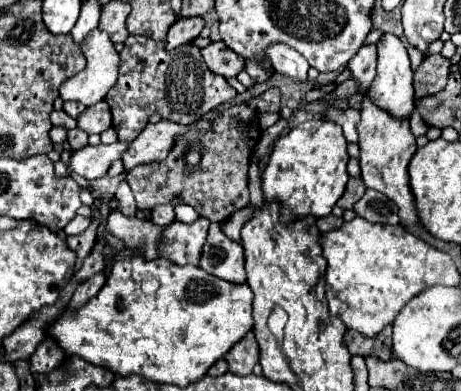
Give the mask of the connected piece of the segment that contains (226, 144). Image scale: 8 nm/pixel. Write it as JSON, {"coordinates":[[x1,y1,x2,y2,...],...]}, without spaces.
{"coordinates":[[267,89,259,97,221,111,211,121,209,131,191,129,187,135,175,137,167,159,131,169,127,173,127,183,135,195,137,207,147,211,163,203,187,203,211,223,223,223,235,211,249,205,247,171,253,147,259,139,259,133,255,133,253,127,259,125,259,115,265,111,279,111,279,89]]}

